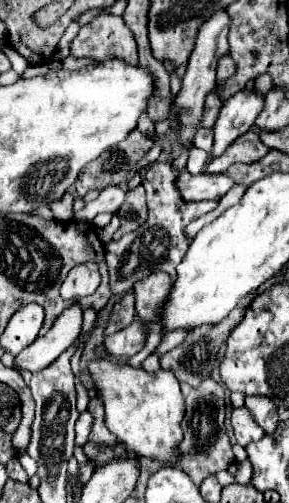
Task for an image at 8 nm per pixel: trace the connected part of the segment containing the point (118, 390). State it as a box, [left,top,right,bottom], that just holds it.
[88,358,186,464]

